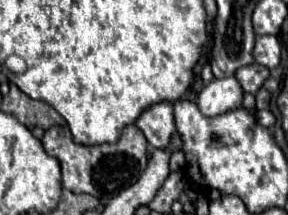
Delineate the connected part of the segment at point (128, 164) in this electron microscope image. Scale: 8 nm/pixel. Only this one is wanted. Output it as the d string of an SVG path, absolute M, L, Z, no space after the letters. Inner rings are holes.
M52 126L44 132L42 138L46 154L58 158L62 166L62 186L68 188L74 194L92 194L96 198L112 198L120 190L126 190L132 186L140 174L146 170L146 138L136 126L126 126L122 130L122 136L114 144L102 144L102 146L82 146L72 140L72 134L68 126Z

